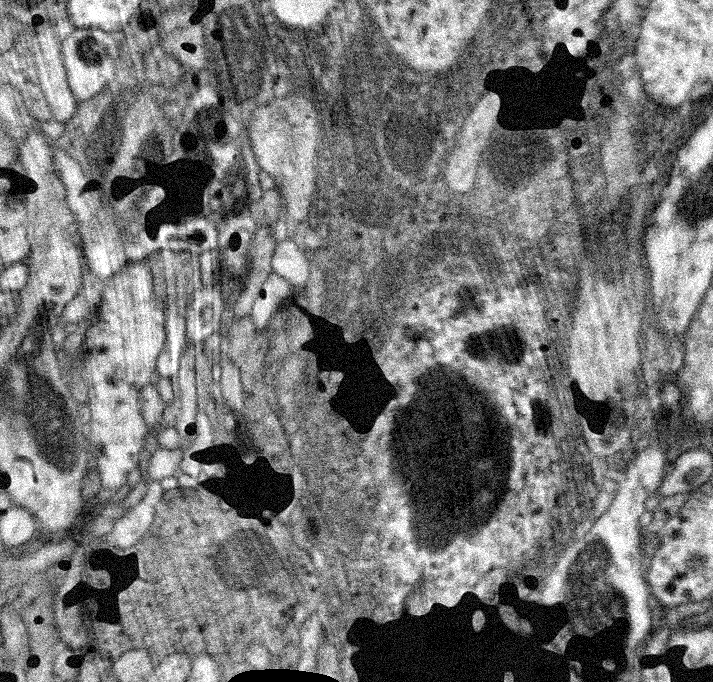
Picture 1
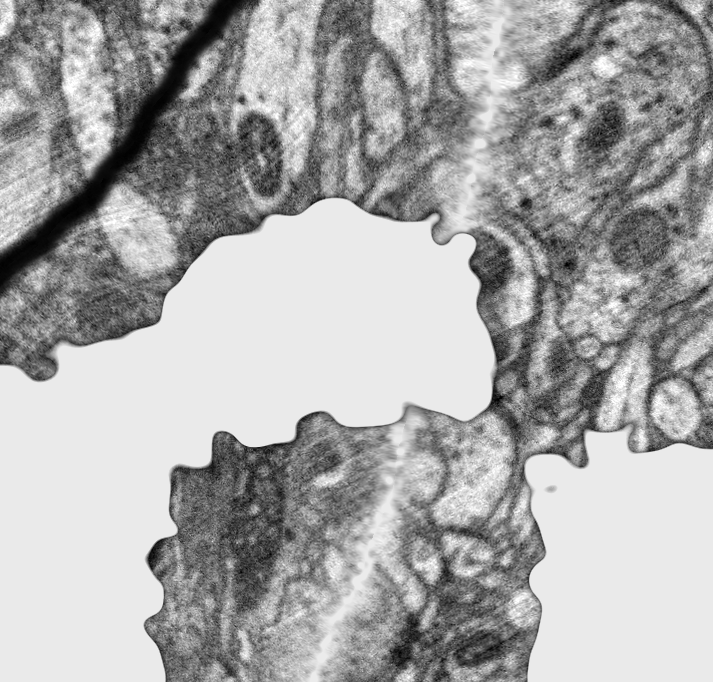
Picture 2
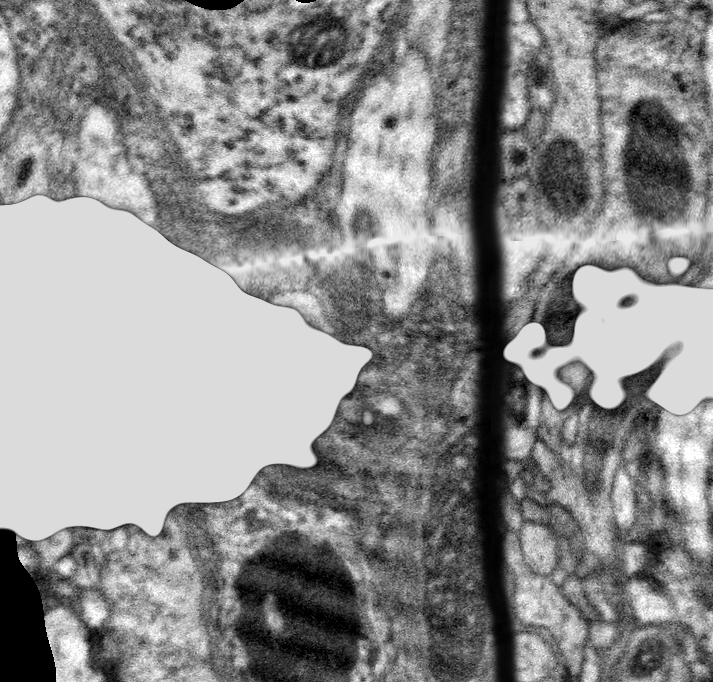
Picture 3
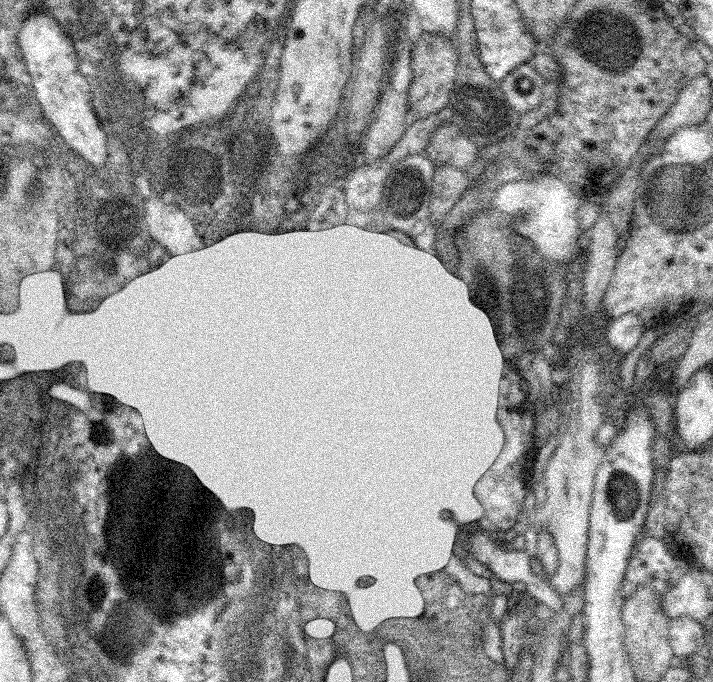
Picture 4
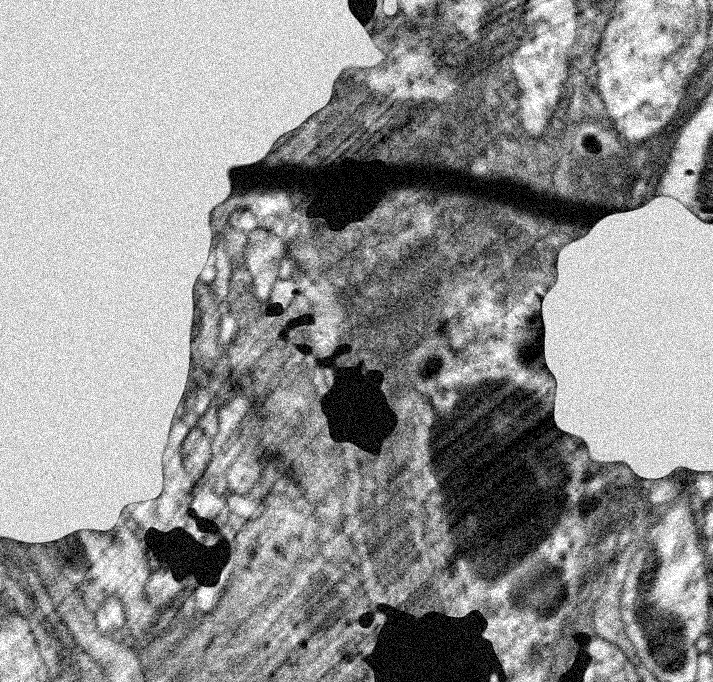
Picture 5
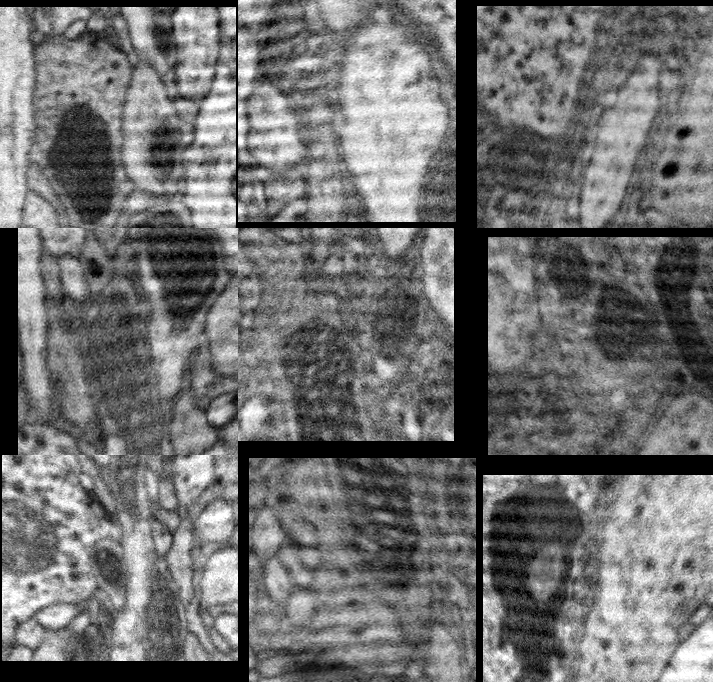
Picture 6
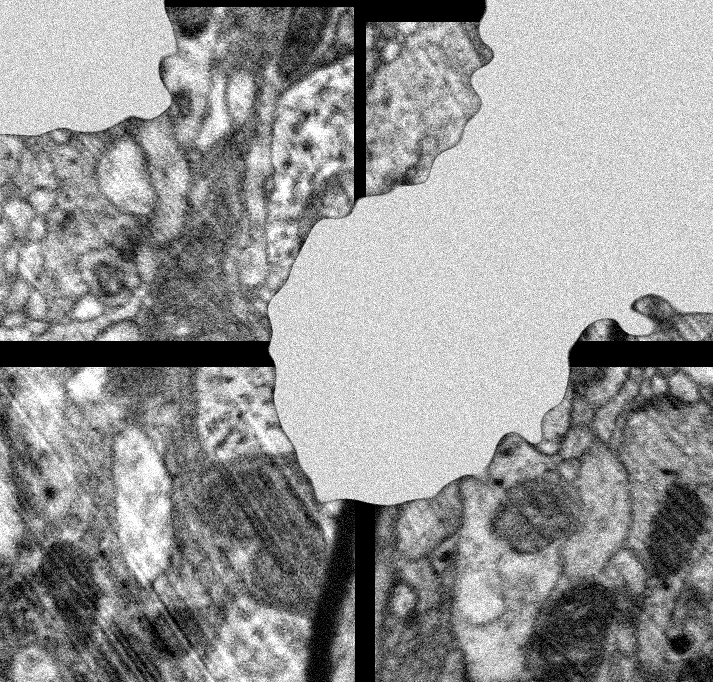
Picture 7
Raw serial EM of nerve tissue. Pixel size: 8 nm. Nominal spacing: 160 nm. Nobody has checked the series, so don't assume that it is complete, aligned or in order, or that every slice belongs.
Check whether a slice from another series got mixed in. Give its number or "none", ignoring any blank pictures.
none

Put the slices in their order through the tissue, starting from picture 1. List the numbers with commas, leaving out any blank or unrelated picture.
1, 5, 4, 2, 3, 6, 7

